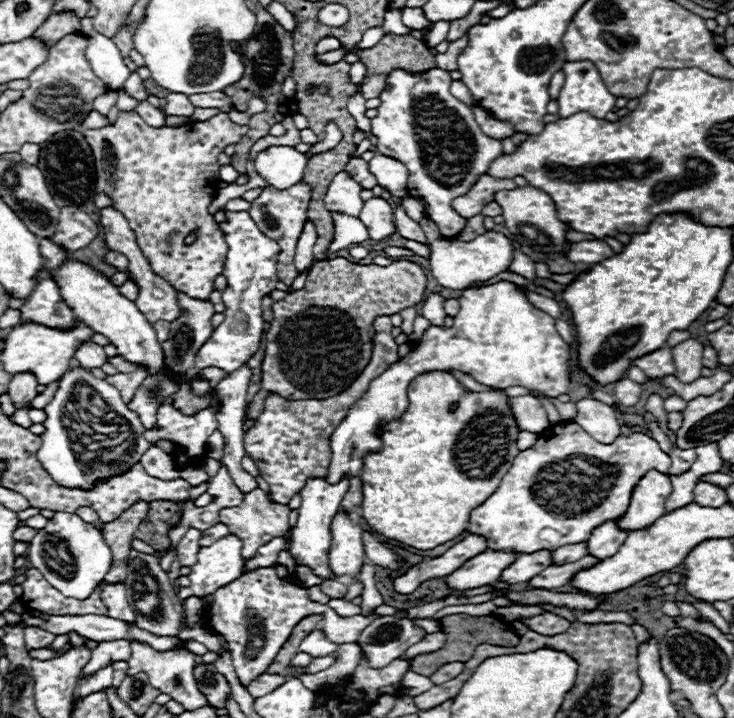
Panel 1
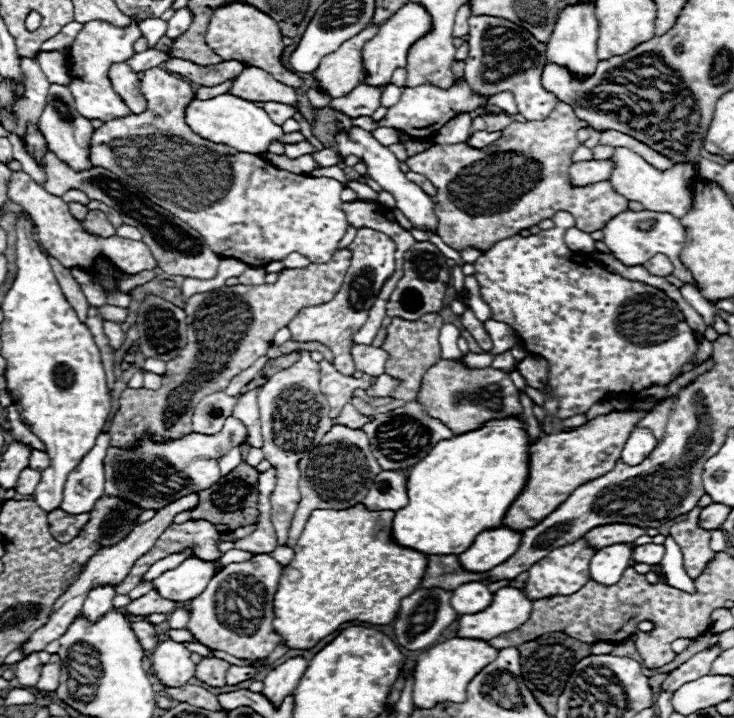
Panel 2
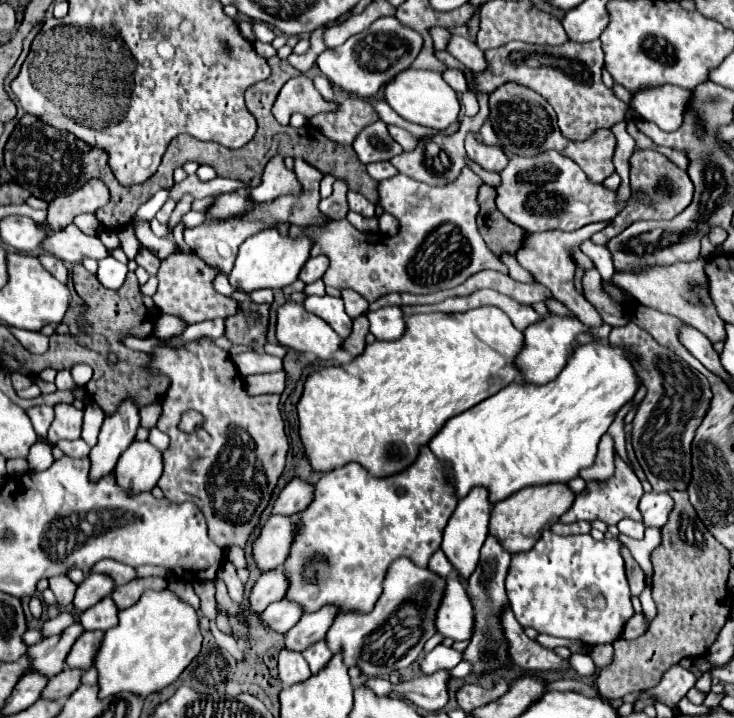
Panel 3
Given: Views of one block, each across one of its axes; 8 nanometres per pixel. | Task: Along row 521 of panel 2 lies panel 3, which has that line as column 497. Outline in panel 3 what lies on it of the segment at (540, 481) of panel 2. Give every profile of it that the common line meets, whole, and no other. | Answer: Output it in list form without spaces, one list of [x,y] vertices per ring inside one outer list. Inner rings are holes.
[[[548,484],[548,486],[532,486],[524,488],[522,492],[512,494],[508,500],[502,500],[492,506],[490,512],[490,524],[488,532],[496,536],[500,546],[508,550],[510,554],[518,552],[528,552],[536,542],[538,534],[542,534],[542,528],[556,516],[556,520],[570,508],[574,500],[572,490],[568,484]]]

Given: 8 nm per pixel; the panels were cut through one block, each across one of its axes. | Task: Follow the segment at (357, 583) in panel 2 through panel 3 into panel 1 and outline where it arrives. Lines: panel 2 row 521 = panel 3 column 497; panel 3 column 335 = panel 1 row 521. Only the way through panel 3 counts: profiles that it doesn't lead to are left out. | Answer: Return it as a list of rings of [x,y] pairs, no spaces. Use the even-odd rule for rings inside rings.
[[[430,372],[430,374],[424,374],[424,376],[418,376],[416,380],[412,380],[410,388],[408,388],[408,398],[410,398],[410,406],[408,406],[408,412],[404,412],[404,416],[400,416],[398,420],[392,420],[392,422],[386,422],[384,424],[384,432],[382,432],[382,450],[380,452],[368,452],[364,456],[364,470],[360,474],[362,478],[362,494],[364,494],[364,500],[362,500],[362,516],[364,520],[380,534],[388,536],[388,538],[394,538],[394,540],[400,540],[408,546],[414,546],[418,550],[430,550],[446,540],[452,540],[456,538],[460,532],[464,532],[468,528],[468,520],[470,520],[470,512],[474,508],[478,508],[480,504],[484,504],[484,500],[488,496],[492,496],[492,492],[496,492],[496,488],[500,486],[502,482],[502,476],[508,472],[508,468],[512,466],[512,460],[518,456],[518,434],[520,434],[520,428],[516,424],[516,418],[514,418],[514,412],[508,404],[508,396],[504,394],[504,390],[486,390],[486,392],[470,392],[466,390],[452,374],[448,372]],[[452,404],[458,404],[456,410],[450,410]]]

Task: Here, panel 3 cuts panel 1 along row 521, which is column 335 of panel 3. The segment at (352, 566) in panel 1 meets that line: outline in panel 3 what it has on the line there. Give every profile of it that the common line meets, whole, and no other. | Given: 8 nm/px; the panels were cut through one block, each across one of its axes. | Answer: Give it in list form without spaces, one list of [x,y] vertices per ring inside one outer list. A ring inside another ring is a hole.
[[[290,300],[278,308],[276,338],[282,346],[298,352],[312,352],[322,360],[330,360],[342,346],[342,338],[322,318]]]

